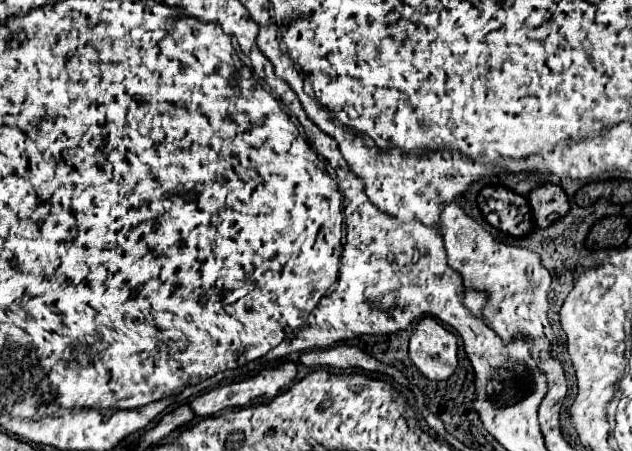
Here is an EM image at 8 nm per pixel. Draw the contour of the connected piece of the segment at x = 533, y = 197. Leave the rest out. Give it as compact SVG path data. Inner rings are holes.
M544 183L544 185L534 187L530 191L528 203L532 209L532 219L534 219L536 227L540 227L540 229L552 225L556 219L564 217L570 209L568 197L562 191L562 187L552 185L552 183Z

